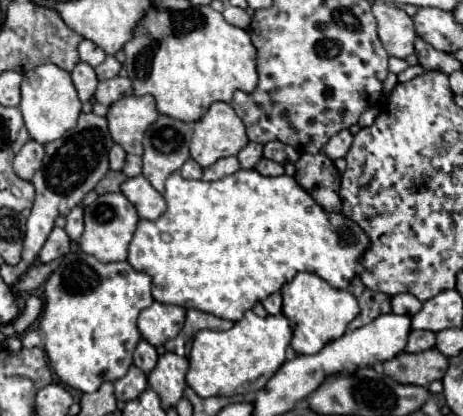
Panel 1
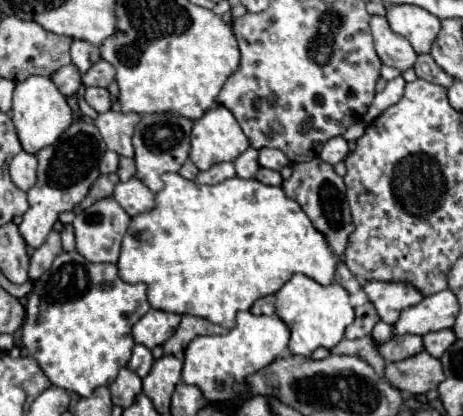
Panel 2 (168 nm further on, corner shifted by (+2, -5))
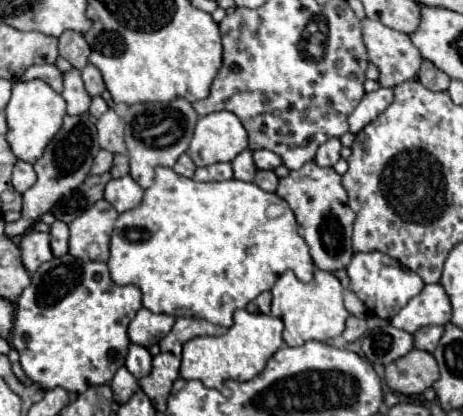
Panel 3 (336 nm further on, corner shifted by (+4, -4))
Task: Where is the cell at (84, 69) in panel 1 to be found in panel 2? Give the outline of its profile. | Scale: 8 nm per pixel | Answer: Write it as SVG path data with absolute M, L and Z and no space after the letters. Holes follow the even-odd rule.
M69 64L69 66L63 66L57 72L53 72L51 80L55 82L55 86L59 88L59 92L63 96L71 96L81 84L81 74L77 72L77 68L73 64Z

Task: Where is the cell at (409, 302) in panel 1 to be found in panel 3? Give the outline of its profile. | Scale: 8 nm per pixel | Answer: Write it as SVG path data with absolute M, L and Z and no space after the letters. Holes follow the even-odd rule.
M379 251L353 255L353 259L347 267L347 273L349 273L351 289L355 291L355 295L365 303L365 307L371 315L377 315L381 319L391 319L393 315L397 315L399 309L411 297L419 295L419 291L425 287L423 279L417 273L413 273L411 269L403 267L399 261L395 261L389 255L383 255Z

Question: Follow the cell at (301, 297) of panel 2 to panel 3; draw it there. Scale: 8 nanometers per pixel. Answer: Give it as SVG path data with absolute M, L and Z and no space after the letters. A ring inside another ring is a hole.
M285 271L271 289L273 303L271 315L285 323L283 341L291 347L303 345L307 341L327 341L345 331L345 321L349 311L343 305L343 287L333 273L315 271L313 283L301 283L293 271Z

